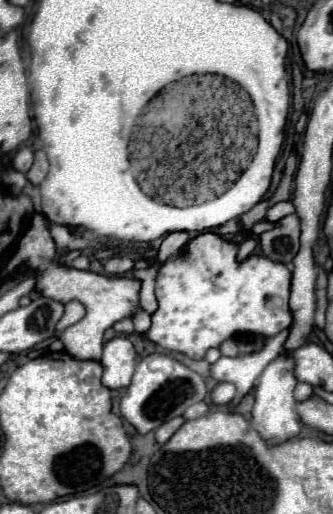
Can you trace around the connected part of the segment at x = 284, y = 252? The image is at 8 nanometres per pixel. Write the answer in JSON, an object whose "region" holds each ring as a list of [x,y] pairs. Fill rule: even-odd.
{"region":[[[287,215],[281,221],[277,221],[277,227],[273,231],[261,233],[261,249],[267,259],[291,265],[293,257],[299,251],[299,217],[297,215]]]}

